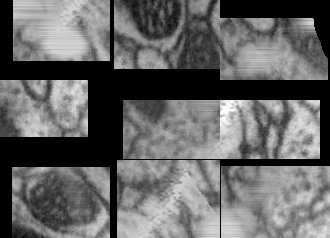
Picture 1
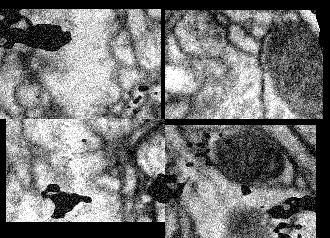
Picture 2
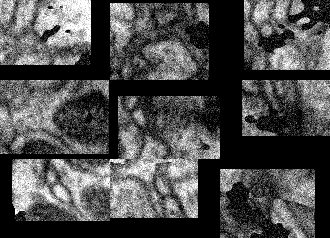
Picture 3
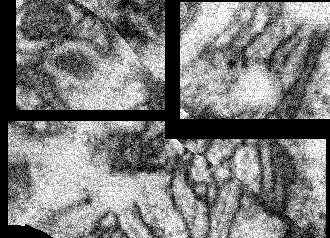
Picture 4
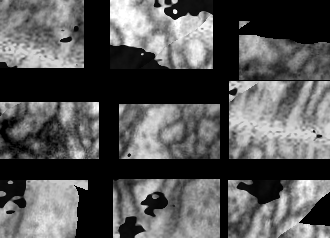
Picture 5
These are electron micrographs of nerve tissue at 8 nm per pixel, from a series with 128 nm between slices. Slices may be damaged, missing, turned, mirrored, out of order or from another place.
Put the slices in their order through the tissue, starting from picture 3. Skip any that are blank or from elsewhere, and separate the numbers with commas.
3, 4, 5, 2, 1

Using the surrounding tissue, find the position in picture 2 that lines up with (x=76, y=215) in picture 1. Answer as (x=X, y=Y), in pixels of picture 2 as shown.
(x=263, y=169)

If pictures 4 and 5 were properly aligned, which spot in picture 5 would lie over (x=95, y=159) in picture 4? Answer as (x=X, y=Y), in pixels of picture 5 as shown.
(x=58, y=147)

